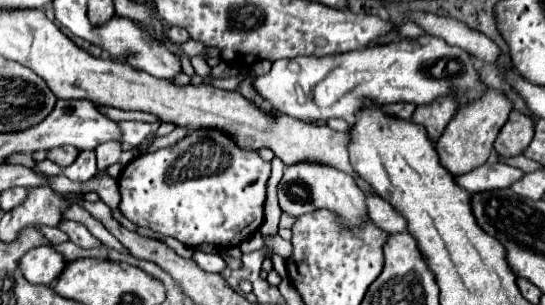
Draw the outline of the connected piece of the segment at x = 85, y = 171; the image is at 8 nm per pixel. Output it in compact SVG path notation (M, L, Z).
M88 150L80 152L78 160L72 166L64 168L64 176L70 178L70 180L78 180L78 182L86 182L86 180L94 178L96 172L98 172L98 168L96 168L96 154L88 152Z

